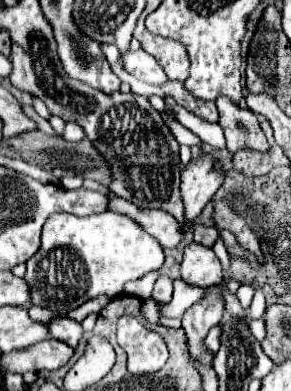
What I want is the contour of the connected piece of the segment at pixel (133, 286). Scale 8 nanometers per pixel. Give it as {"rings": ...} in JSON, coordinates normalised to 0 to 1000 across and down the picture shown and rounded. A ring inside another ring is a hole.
{"rings":[[[522,693],[474,716],[436,721],[426,729],[426,749],[471,757],[488,767],[505,767],[519,760],[533,716],[540,716],[543,708],[546,696]],[[498,711],[505,711],[505,721],[498,721]]]}

